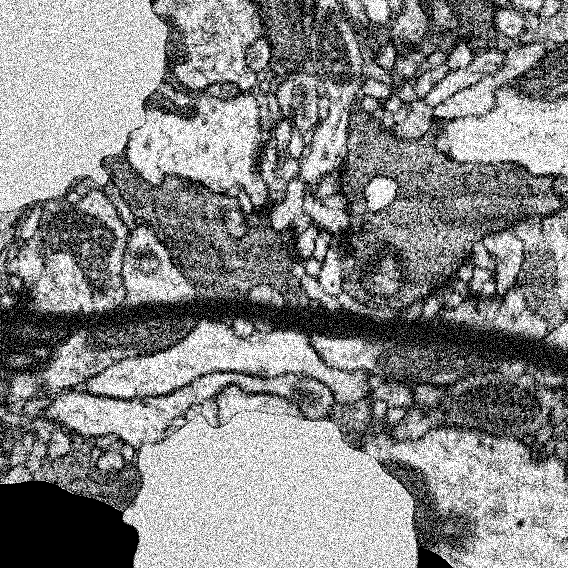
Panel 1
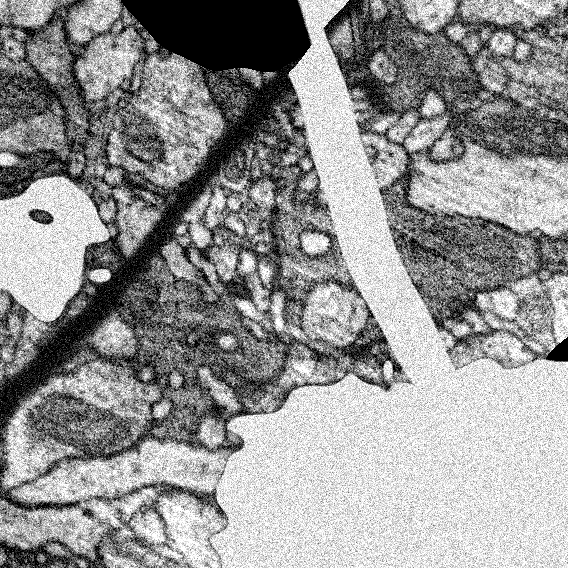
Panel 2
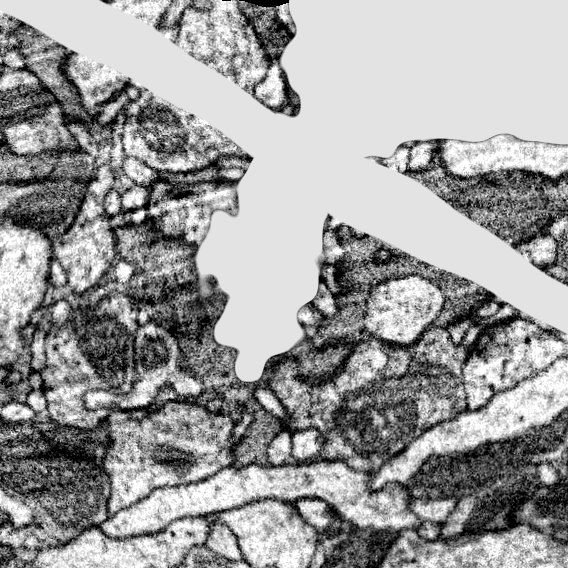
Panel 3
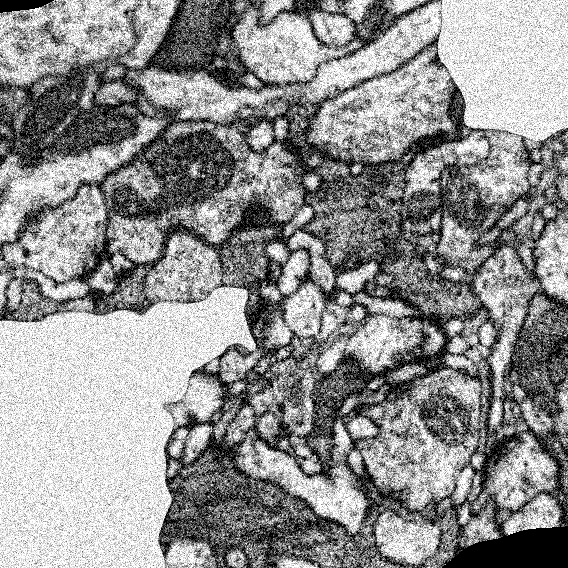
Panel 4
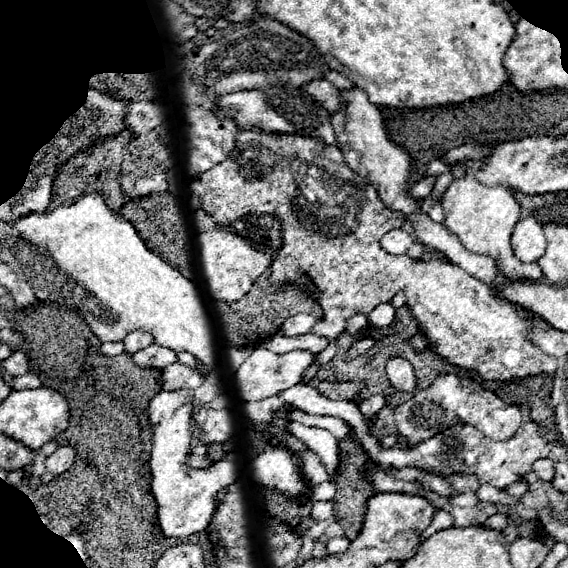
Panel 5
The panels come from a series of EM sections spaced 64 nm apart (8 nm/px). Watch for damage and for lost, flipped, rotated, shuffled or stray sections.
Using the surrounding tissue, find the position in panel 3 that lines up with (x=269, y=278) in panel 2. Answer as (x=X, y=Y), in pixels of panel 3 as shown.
(x=335, y=292)

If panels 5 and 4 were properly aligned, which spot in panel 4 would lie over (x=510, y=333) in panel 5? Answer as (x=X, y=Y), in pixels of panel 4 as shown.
(x=403, y=94)

